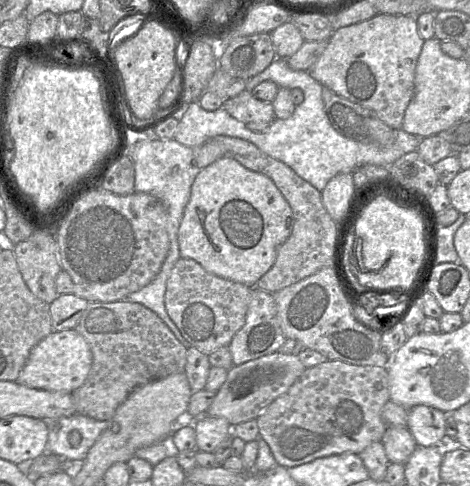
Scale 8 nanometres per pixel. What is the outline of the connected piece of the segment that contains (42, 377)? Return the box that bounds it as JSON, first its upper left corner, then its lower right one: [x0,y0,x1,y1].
[17,331,92,393]

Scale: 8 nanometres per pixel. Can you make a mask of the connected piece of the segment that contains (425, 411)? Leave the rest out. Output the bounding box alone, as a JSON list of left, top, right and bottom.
[407,405,446,447]

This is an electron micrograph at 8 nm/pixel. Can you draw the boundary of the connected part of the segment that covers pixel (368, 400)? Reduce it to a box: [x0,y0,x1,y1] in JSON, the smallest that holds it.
[259,360,389,468]

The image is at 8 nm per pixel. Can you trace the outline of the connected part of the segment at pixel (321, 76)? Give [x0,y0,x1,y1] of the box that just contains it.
[309,13,424,129]

